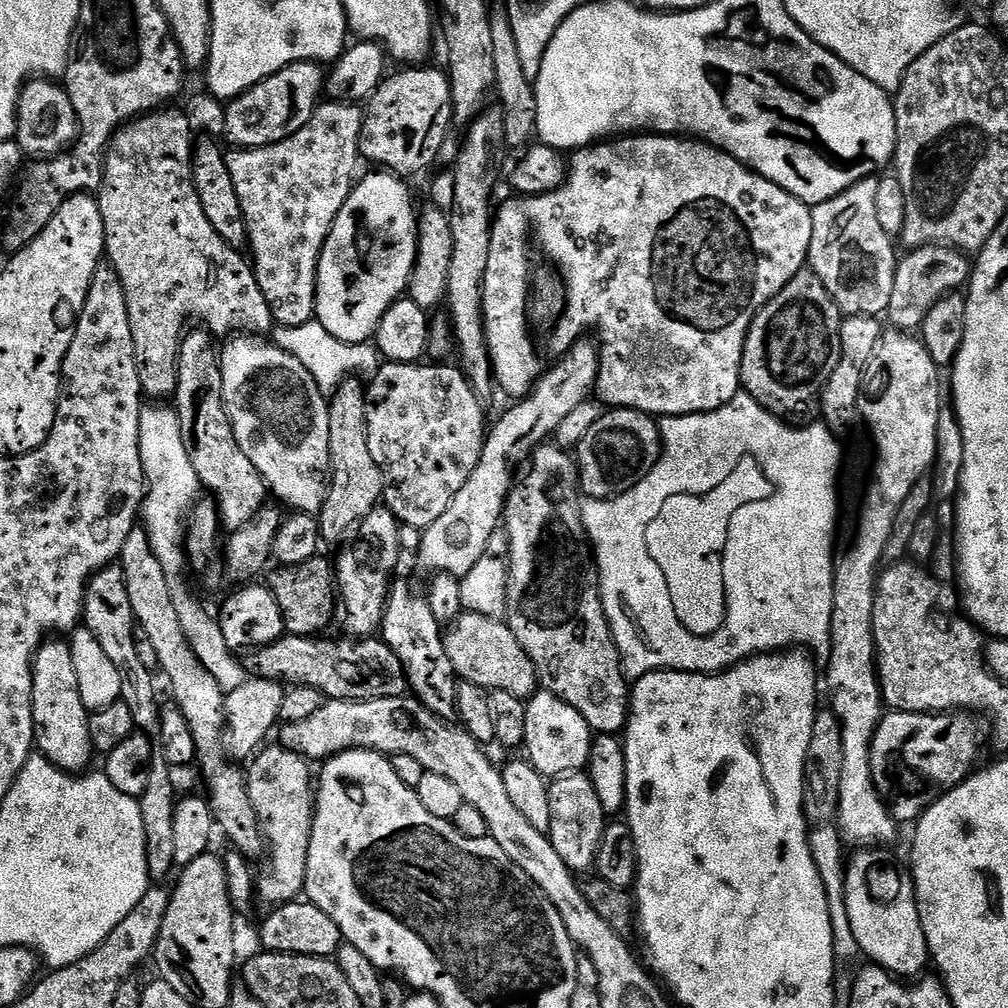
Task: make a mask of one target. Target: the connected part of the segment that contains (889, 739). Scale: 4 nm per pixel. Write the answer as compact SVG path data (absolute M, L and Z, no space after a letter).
M888 710L881 718L874 734L874 742L870 746L872 781L895 820L915 822L920 819L924 809L931 806L938 797L945 796L950 789L957 788L968 779L977 767L976 759L980 756L980 747L983 744L986 744L986 728L979 715L963 710L933 713Z

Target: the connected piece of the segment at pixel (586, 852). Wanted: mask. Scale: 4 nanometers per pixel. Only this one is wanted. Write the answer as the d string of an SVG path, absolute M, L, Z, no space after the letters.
M569 772L567 776L555 777L548 785L548 793L550 794L550 830L546 834L548 839L552 841L554 850L558 850L562 862L566 862L566 866L573 874L591 873L596 866L598 846L602 842L602 834L606 827L606 813L602 810L602 802L598 802L598 793L594 791L592 779L587 774Z

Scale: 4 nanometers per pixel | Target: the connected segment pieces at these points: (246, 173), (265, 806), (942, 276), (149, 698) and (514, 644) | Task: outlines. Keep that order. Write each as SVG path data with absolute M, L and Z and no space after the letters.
M324 102L316 113L298 130L284 140L261 148L232 150L227 153L230 178L234 178L234 190L238 190L238 202L242 202L242 214L248 231L250 263L256 273L256 281L270 306L273 321L282 328L297 328L313 323L316 314L316 271L324 240L334 226L338 210L352 193L356 172L356 160L360 156L360 130L364 113L355 104Z
M264 746L251 757L246 768L248 794L262 825L262 835L266 841L266 857L264 873L259 873L256 892L259 899L264 899L268 906L290 904L297 899L296 895L304 892L306 882L306 858L310 850L310 834L312 833L312 817L314 815L314 772L311 772L309 761L289 748Z
M927 244L924 248L905 251L896 262L894 291L886 313L886 320L892 323L889 325L902 332L915 333L926 322L926 314L934 310L934 302L967 285L973 267L973 261L958 248Z
M109 566L100 572L94 573L84 589L83 627L98 638L98 646L110 657L110 662L118 669L122 678L120 699L130 706L130 714L134 718L136 728L149 737L160 735L161 701L156 701L156 684L152 681L153 669L142 666L142 658L138 658L136 633L138 625L134 618L134 610L130 606L130 594L126 594L124 570L119 566Z
M461 611L455 620L447 625L444 632L444 645L450 662L454 662L454 670L460 680L469 680L474 686L482 686L488 692L506 690L506 694L514 694L514 698L527 701L538 690L538 677L532 659L522 650L518 638L509 630L503 619L483 612Z

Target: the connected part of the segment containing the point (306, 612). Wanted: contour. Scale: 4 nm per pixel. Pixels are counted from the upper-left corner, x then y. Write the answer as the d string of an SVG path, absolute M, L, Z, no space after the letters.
M317 554L306 562L276 566L267 573L269 576L266 576L266 583L274 594L274 602L278 602L278 606L282 610L284 631L289 636L315 637L317 634L323 633L320 631L332 620L332 608L334 612L334 564L331 559L323 560L322 557L323 555Z

